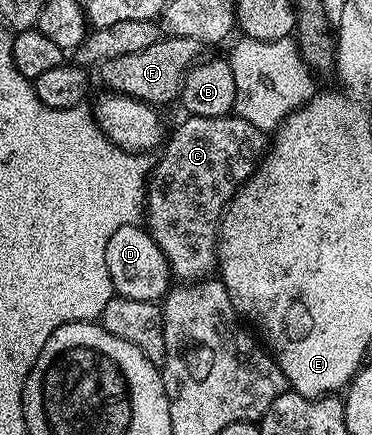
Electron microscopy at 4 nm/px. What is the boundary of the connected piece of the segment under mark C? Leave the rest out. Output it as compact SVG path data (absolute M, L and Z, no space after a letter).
M237 115L225 117L187 116L174 129L174 134L164 141L166 150L156 161L150 174L146 191L144 225L160 251L167 257L170 272L179 282L189 283L209 278L218 264L218 222L226 212L230 200L238 193L238 188L250 180L268 149L268 137L248 119Z

